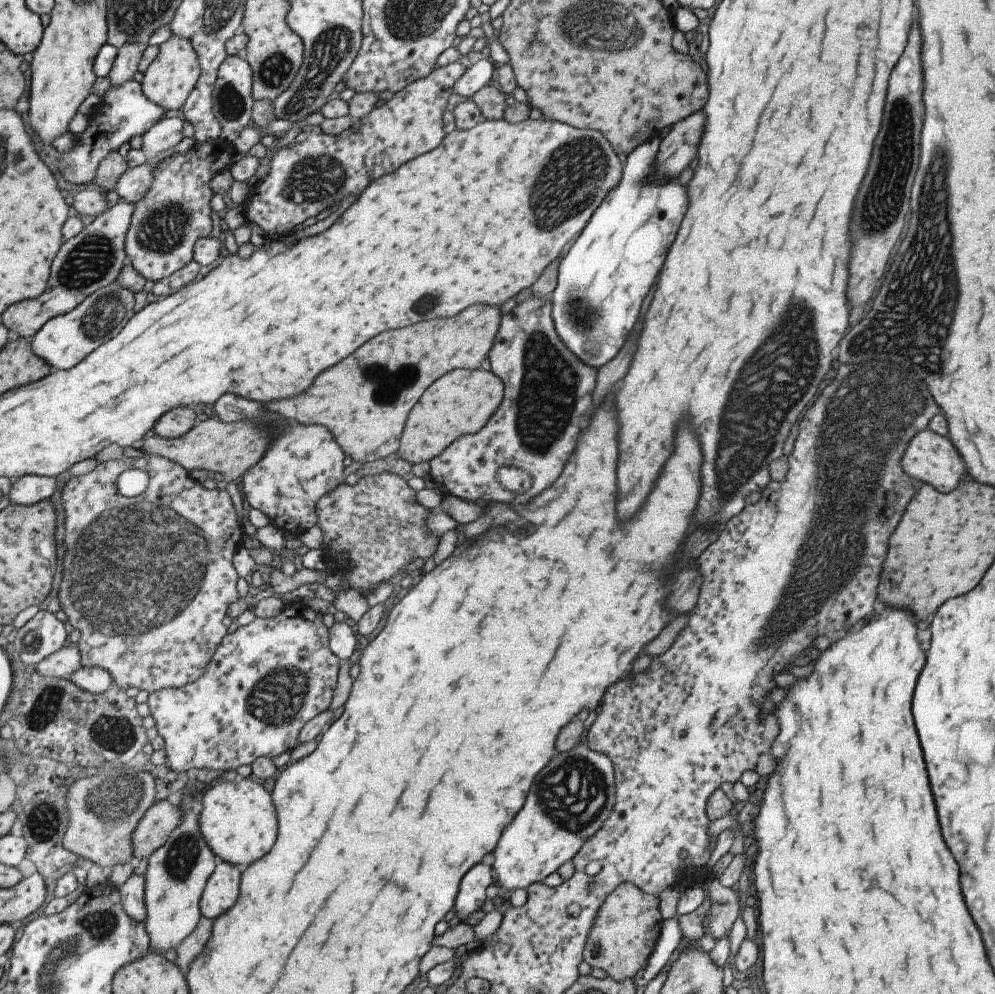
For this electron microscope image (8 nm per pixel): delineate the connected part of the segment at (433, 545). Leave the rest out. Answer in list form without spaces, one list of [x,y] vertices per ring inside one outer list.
[[[382,472],[379,475],[359,478],[354,485],[342,483],[325,494],[316,505],[317,525],[323,530],[323,543],[326,564],[344,571],[349,589],[358,589],[367,593],[368,588],[386,582],[397,580],[403,575],[404,568],[416,558],[434,556],[440,537],[426,529],[426,518],[429,510],[417,501],[414,491],[402,476],[392,472]]]

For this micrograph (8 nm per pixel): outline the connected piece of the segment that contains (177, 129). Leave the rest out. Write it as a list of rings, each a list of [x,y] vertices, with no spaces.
[[[180,114],[176,117],[162,117],[156,124],[150,127],[143,136],[142,150],[148,158],[156,156],[158,152],[164,152],[168,148],[175,147],[184,137],[184,120]]]

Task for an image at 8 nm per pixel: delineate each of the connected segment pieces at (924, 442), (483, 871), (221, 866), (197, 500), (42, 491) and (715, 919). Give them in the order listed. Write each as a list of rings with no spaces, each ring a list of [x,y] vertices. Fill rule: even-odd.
[[[930,428],[917,432],[909,440],[901,462],[904,472],[910,478],[926,482],[926,484],[934,486],[938,492],[950,492],[950,490],[954,490],[958,486],[958,482],[962,480],[962,476],[964,476],[964,462],[958,456],[958,452],[952,446],[952,442],[948,438],[938,436],[938,433],[930,430]]]
[[[476,864],[460,884],[460,892],[456,898],[456,912],[461,921],[470,918],[484,906],[486,888],[495,882],[493,868],[488,864]]]
[[[218,859],[200,899],[202,917],[214,920],[226,910],[230,910],[238,898],[238,890],[240,890],[240,868]]]
[[[146,454],[140,458],[98,463],[87,474],[71,477],[54,502],[58,502],[58,510],[62,510],[62,522],[58,522],[58,558],[62,558],[62,581],[58,586],[57,598],[74,628],[82,630],[82,620],[87,618],[88,624],[98,634],[116,636],[144,634],[154,626],[152,622],[158,620],[172,626],[174,622],[180,622],[180,638],[170,638],[172,634],[168,634],[168,642],[162,642],[160,648],[172,646],[176,650],[176,662],[178,652],[182,652],[180,658],[184,658],[184,666],[176,664],[176,668],[170,670],[176,670],[176,674],[180,670],[184,676],[152,676],[152,650],[134,652],[134,642],[102,642],[102,636],[80,637],[76,645],[81,654],[81,666],[107,670],[114,685],[123,691],[135,686],[150,694],[166,687],[183,687],[198,680],[207,671],[215,650],[228,634],[227,627],[222,623],[228,607],[241,598],[236,589],[240,576],[234,568],[233,556],[243,546],[244,531],[242,524],[241,527],[238,525],[227,491],[217,488],[207,490],[178,463]],[[128,469],[140,469],[148,475],[145,491],[135,497],[124,497],[116,492],[118,477]]]
[[[24,476],[15,479],[10,491],[12,505],[32,506],[44,499],[49,499],[56,490],[54,477]]]
[[[716,878],[709,891],[711,891],[708,896],[712,899],[712,908],[708,912],[710,927],[708,930],[705,928],[705,934],[709,932],[712,938],[718,940],[730,932],[732,924],[741,914],[743,901],[740,891],[734,890],[733,887],[724,887]]]

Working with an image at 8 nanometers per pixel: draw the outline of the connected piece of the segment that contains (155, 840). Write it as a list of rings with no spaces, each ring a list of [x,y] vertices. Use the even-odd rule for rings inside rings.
[[[175,796],[151,806],[139,820],[131,838],[133,861],[149,858],[164,846],[172,830],[179,825],[181,816],[182,810]]]

